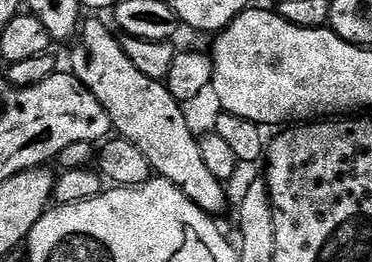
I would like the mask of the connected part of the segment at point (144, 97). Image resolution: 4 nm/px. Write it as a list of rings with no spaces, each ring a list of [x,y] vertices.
[[[94,16],[91,22],[90,19],[83,21],[73,43],[69,69],[74,77],[80,79],[96,100],[100,100],[104,112],[108,112],[110,117],[113,133],[119,138],[127,138],[140,148],[140,152],[144,152],[151,171],[157,177],[180,188],[180,192],[184,192],[184,196],[188,196],[188,200],[204,213],[211,216],[224,213],[227,187],[205,166],[200,156],[199,135],[194,134],[190,127],[182,111],[185,110],[183,103],[175,100],[165,81],[157,82],[138,71],[136,64],[128,60],[119,35],[113,29],[110,31],[98,18],[101,17]]]

